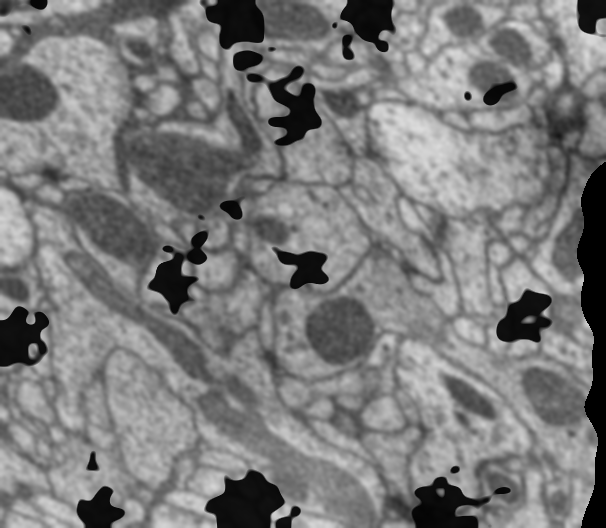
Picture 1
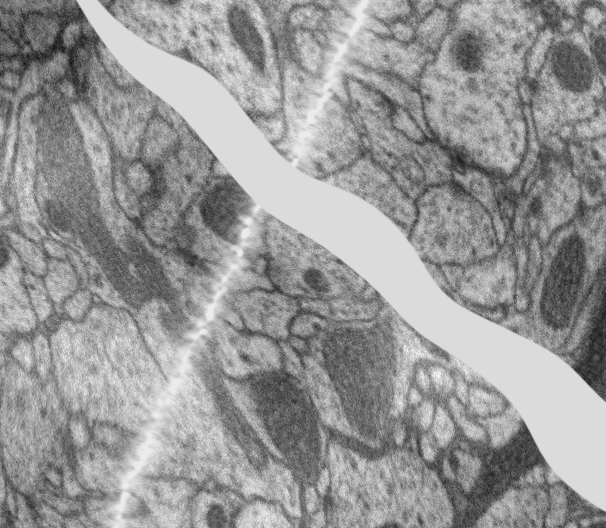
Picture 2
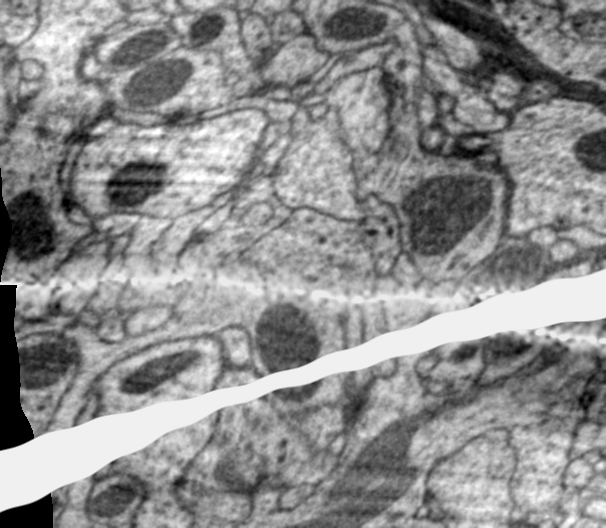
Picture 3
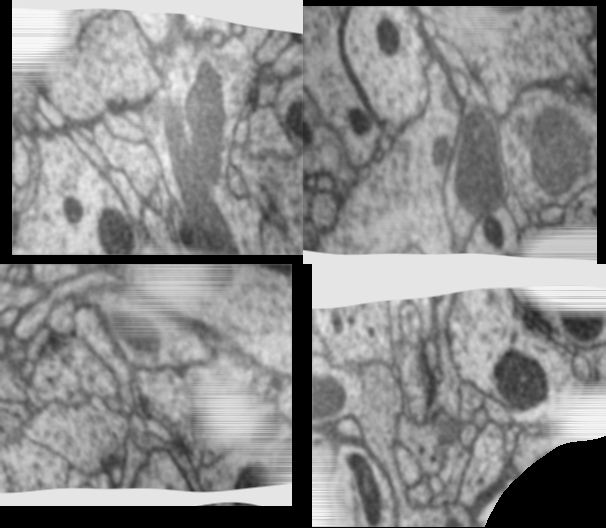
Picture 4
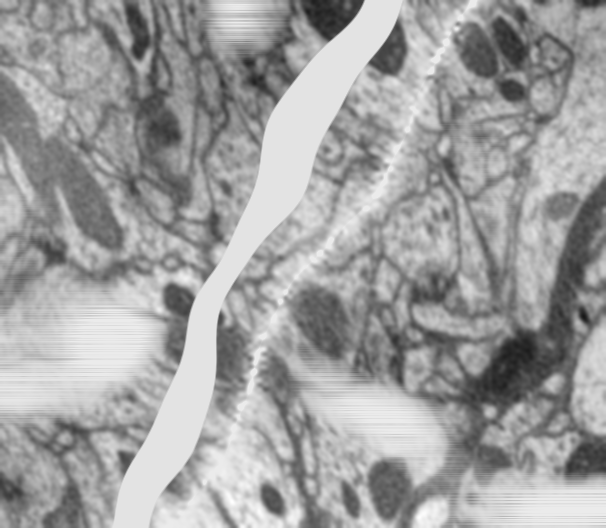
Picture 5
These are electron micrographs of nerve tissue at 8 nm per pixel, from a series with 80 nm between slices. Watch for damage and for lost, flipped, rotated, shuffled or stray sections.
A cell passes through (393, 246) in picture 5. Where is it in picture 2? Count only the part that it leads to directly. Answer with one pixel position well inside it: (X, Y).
(488, 285)

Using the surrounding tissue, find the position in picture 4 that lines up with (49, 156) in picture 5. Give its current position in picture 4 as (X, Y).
(200, 180)

